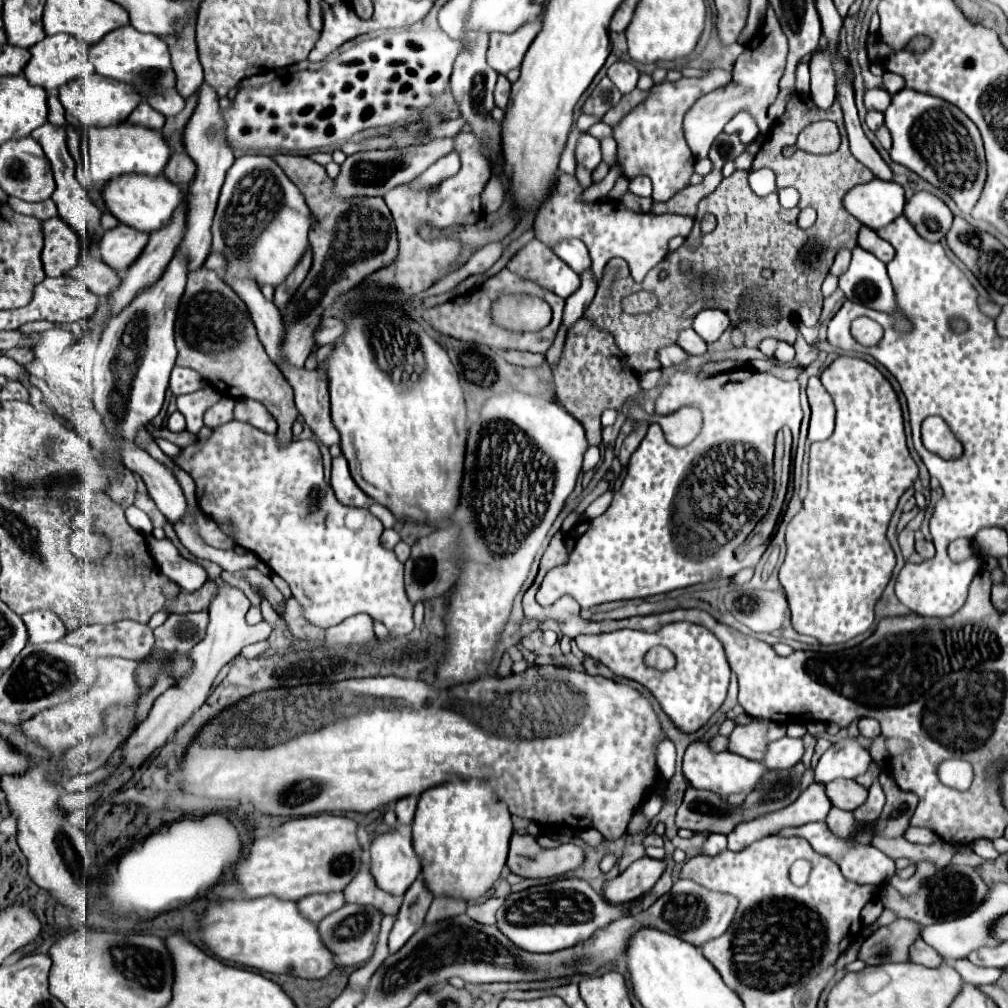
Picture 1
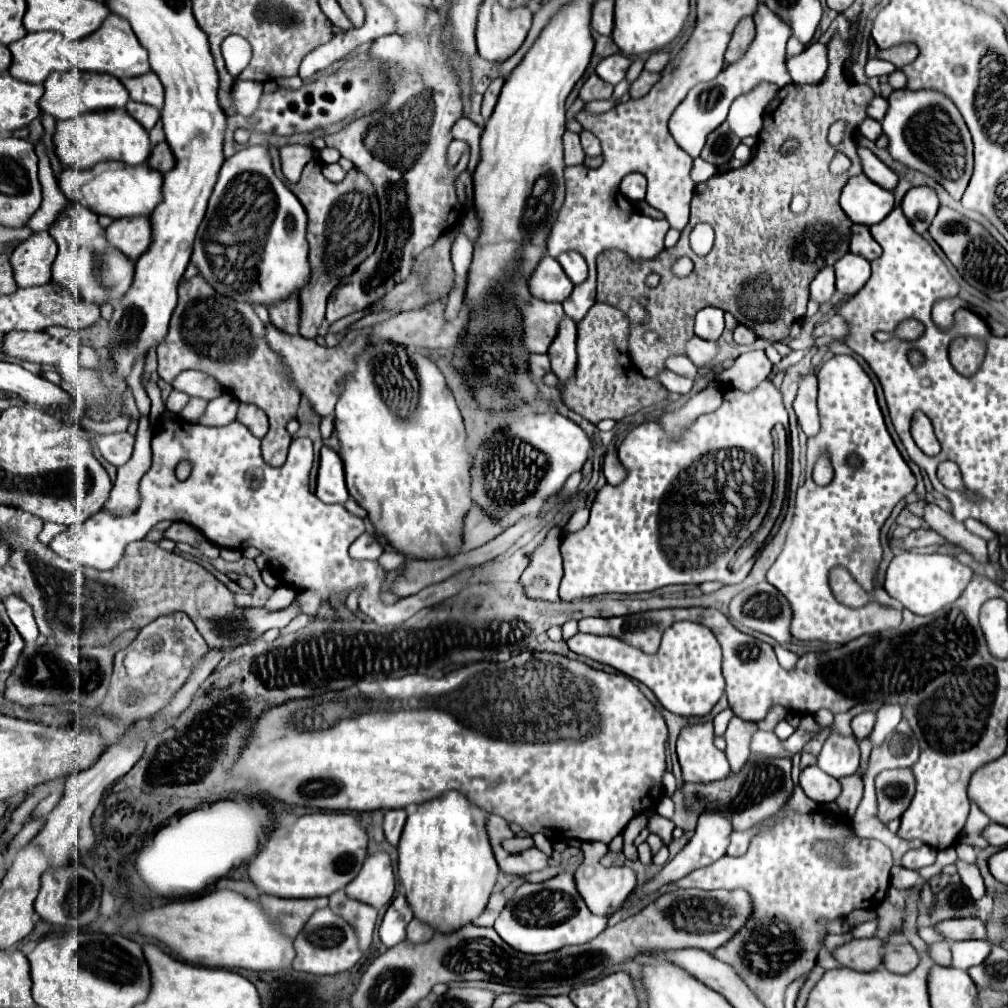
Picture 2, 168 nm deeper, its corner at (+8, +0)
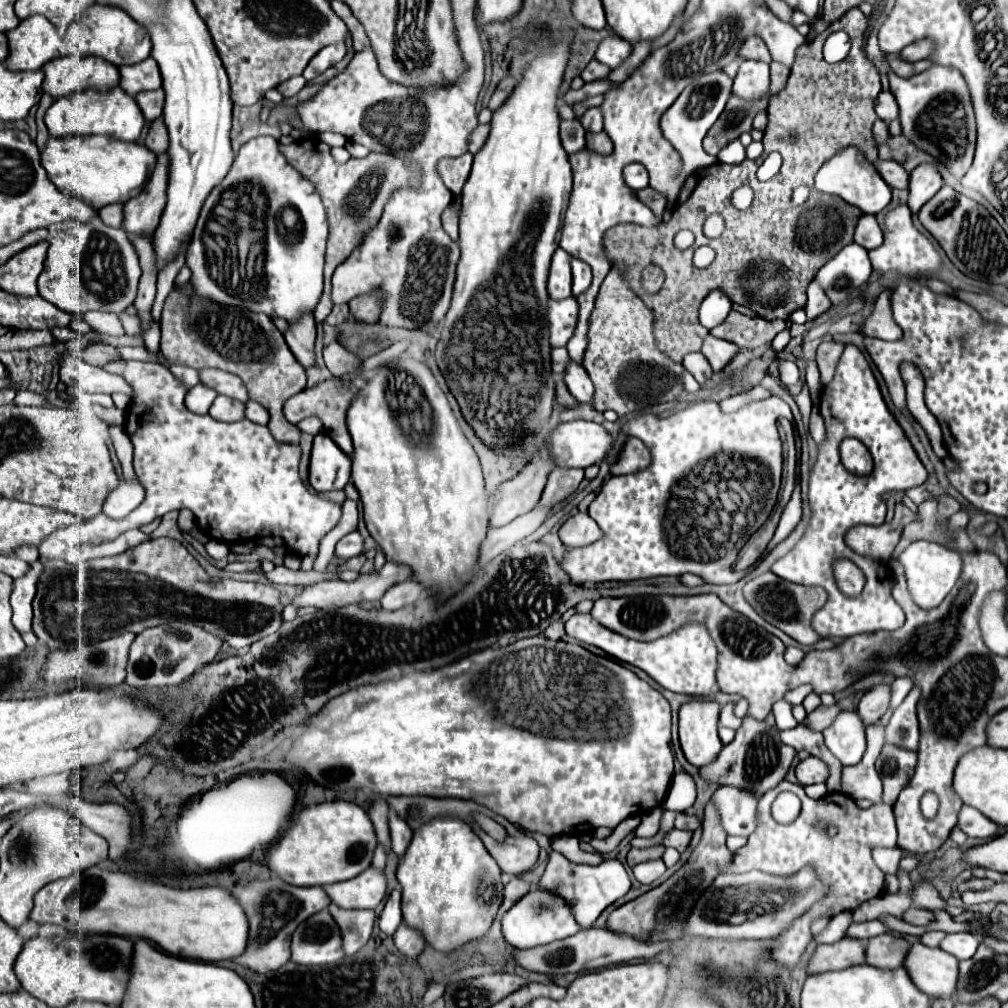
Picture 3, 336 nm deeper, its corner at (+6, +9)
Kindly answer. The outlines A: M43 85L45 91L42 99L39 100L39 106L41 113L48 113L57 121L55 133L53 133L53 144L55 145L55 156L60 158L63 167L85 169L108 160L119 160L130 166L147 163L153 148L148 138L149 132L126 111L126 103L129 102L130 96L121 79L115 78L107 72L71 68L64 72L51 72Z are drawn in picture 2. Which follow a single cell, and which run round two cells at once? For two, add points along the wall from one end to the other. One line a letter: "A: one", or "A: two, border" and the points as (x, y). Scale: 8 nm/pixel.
A: two, border (124, 108), (110, 107), (105, 110), (84, 111), (70, 118), (56, 120)

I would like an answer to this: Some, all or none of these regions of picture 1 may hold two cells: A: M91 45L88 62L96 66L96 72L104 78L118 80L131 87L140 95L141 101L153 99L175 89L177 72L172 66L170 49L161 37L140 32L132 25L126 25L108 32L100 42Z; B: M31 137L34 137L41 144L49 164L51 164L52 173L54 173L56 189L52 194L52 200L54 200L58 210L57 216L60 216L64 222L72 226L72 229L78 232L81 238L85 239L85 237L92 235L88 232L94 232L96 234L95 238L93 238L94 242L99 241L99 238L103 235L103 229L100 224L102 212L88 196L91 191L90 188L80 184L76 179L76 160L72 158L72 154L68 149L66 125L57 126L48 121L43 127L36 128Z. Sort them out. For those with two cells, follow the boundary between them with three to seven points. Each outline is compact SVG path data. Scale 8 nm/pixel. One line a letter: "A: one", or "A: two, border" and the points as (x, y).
A: one
B: one

